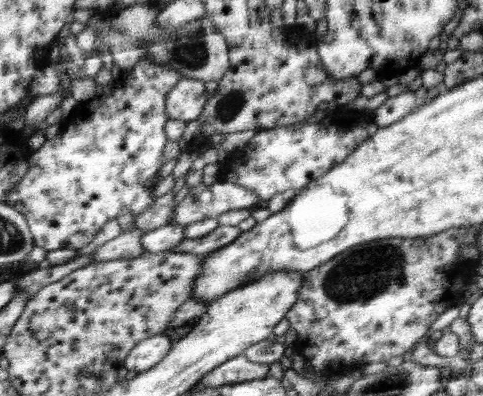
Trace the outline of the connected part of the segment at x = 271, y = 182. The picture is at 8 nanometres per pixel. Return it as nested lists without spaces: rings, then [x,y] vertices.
[[[329,117],[319,123],[263,129],[234,155],[230,166],[225,168],[224,178],[256,193],[263,201],[268,201],[276,193],[288,189],[305,189],[338,166],[375,131],[375,123],[365,127],[341,125],[337,129],[337,123],[331,123]]]

